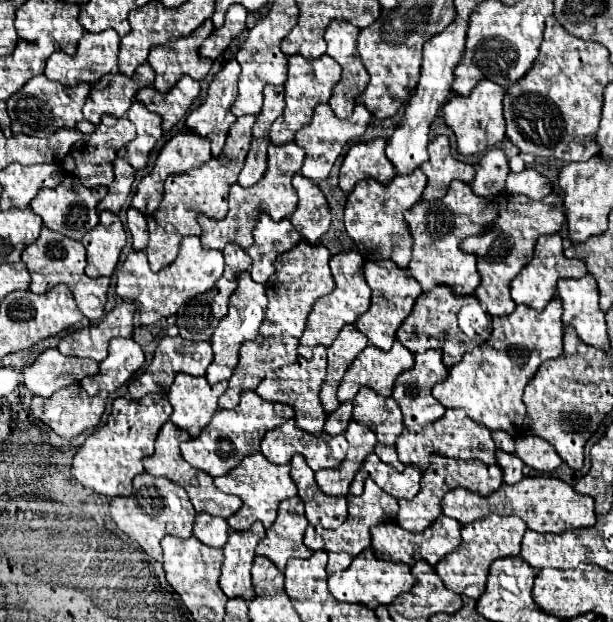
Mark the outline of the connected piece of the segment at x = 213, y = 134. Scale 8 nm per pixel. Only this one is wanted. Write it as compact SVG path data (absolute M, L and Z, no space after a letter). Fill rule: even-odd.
M236 60L226 62L212 80L206 102L190 112L186 118L188 130L210 140L212 156L220 156L228 136L228 128L236 120L236 116L230 112L230 106L238 94L238 74L240 64Z

